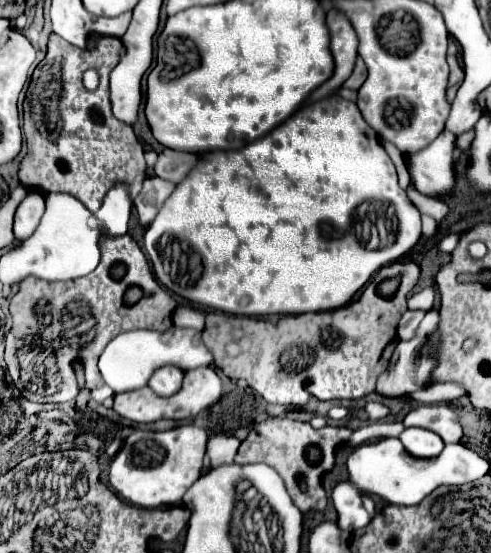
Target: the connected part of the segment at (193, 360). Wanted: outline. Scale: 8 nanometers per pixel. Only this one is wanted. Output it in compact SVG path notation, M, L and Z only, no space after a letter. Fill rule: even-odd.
M172 326L164 332L168 336L162 334L162 332L156 332L156 330L122 332L104 348L104 352L100 356L100 372L102 372L104 382L116 394L142 388L148 382L148 378L152 376L152 372L160 366L172 364L172 366L178 366L182 370L192 370L192 368L198 368L198 366L212 364L212 354L210 354L208 348L192 346L192 342L196 342L198 346L204 346L202 332L198 332L194 328L178 328L178 326ZM178 338L182 338L182 342L178 342Z

